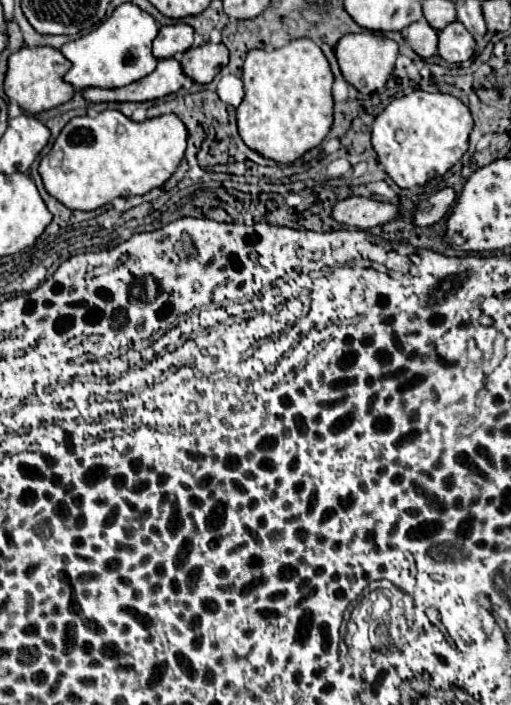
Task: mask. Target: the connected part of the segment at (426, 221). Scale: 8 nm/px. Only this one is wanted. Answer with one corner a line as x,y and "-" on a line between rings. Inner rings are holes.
443,188
439,192
435,192
431,196
431,200
425,200
417,206
415,216
413,216
415,224
429,226
429,224
439,222
449,212
449,208
455,204
455,198
457,198
457,194
453,188

